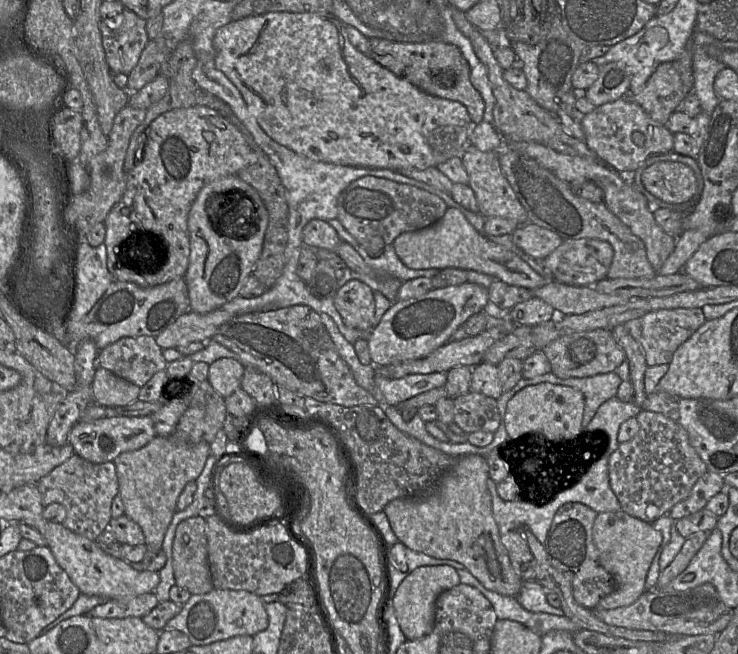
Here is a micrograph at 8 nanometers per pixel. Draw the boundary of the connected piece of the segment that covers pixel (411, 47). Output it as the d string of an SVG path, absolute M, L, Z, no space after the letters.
M382 38L369 40L370 57L377 63L427 94L461 103L466 107L473 125L483 121L485 103L471 84L470 67L459 48L444 42L402 43Z

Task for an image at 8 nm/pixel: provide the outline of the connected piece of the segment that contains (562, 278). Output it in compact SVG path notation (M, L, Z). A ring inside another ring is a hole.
M566 240L546 258L546 262L555 281L583 287L593 286L606 278L613 256L613 247L608 242Z

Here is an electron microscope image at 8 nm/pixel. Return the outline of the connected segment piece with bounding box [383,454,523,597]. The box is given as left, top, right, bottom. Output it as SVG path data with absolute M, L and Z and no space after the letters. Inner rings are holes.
M474 454L459 456L456 464L425 492L396 498L390 501L383 511L399 541L409 549L433 558L459 562L488 590L516 597L523 580L513 569L507 550L500 540L501 534L493 517L492 498L487 487L488 478L489 465L485 457Z

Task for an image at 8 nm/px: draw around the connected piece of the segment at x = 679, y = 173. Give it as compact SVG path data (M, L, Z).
M656 162L643 171L641 179L649 193L670 204L690 201L697 189L694 172L681 162Z

